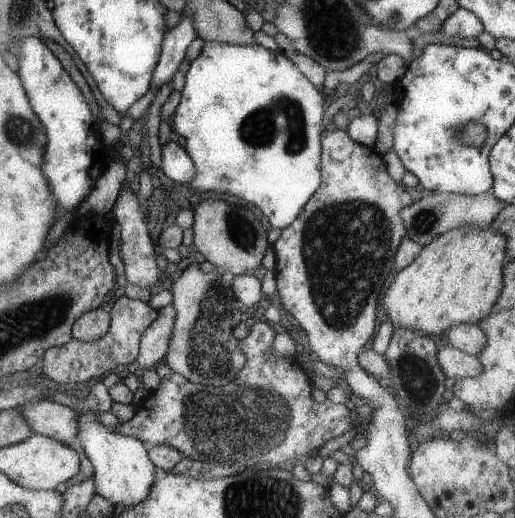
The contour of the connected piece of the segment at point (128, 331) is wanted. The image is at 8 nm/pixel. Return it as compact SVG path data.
M125 295L115 301L110 313L108 332L94 342L71 339L66 344L47 348L42 355L42 376L57 383L83 383L93 377L107 375L118 365L135 362L140 352L140 339L147 326L158 316L158 310L149 307L147 302L132 300Z

